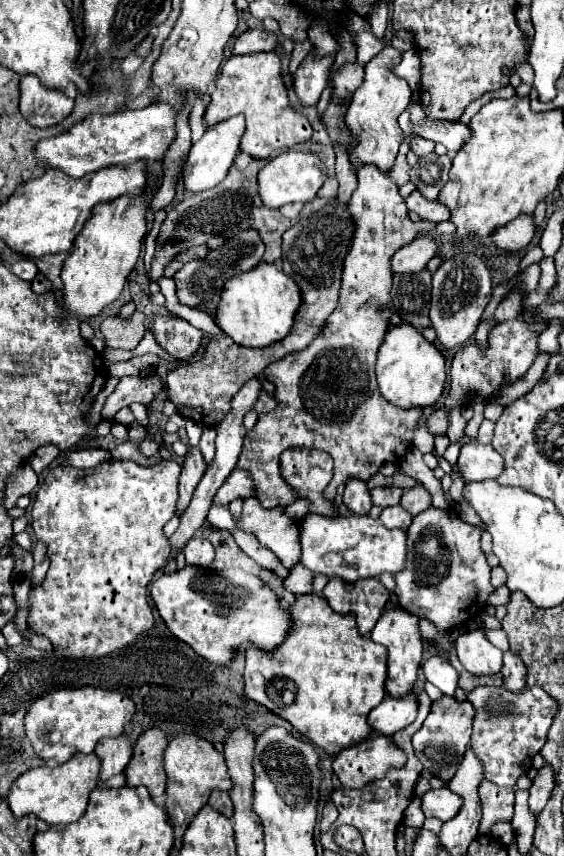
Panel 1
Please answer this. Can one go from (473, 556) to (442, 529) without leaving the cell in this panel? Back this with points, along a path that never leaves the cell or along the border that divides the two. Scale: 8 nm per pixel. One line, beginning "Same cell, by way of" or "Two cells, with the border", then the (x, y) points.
Same cell, by way of (459, 537)

